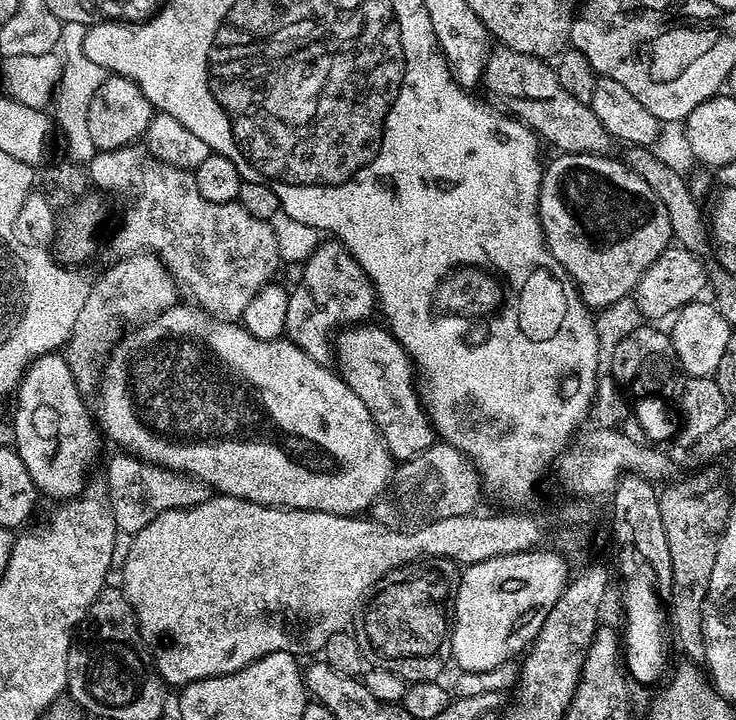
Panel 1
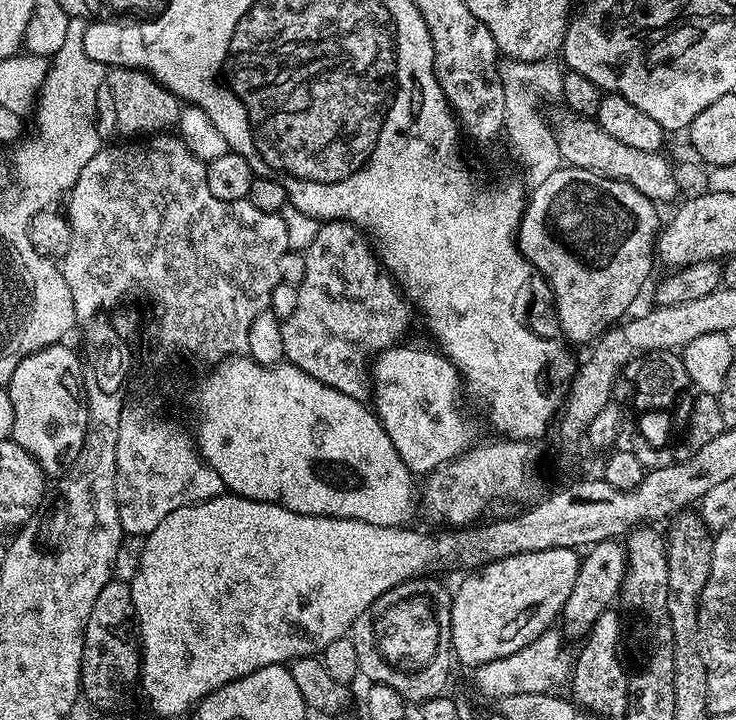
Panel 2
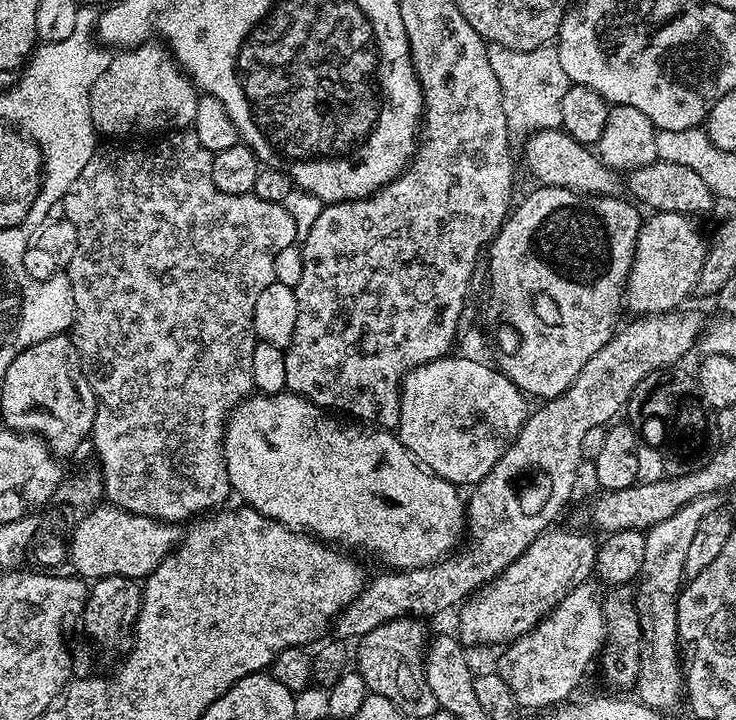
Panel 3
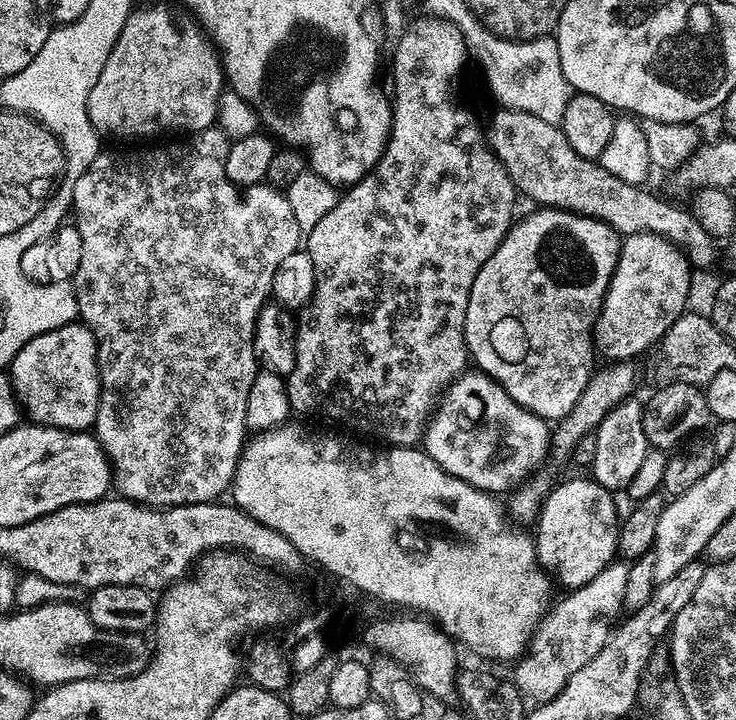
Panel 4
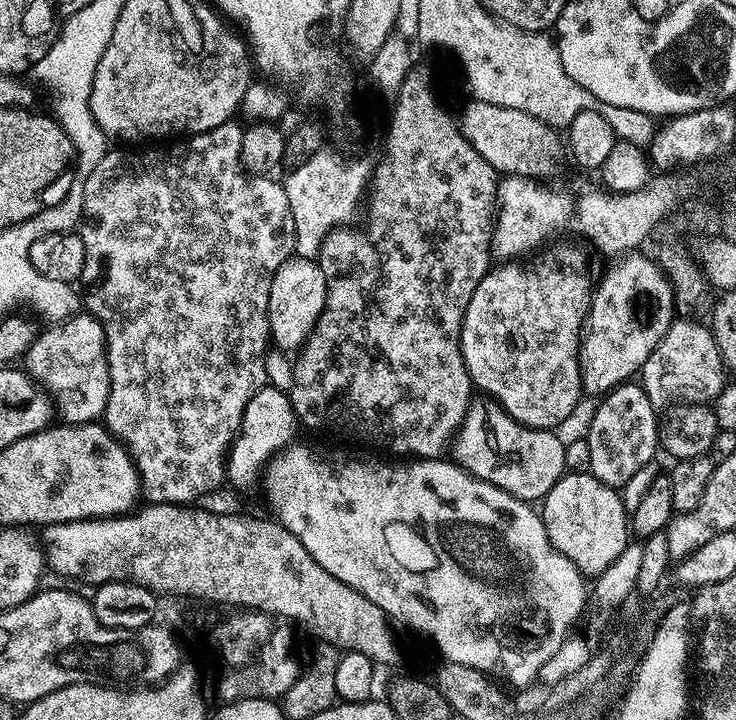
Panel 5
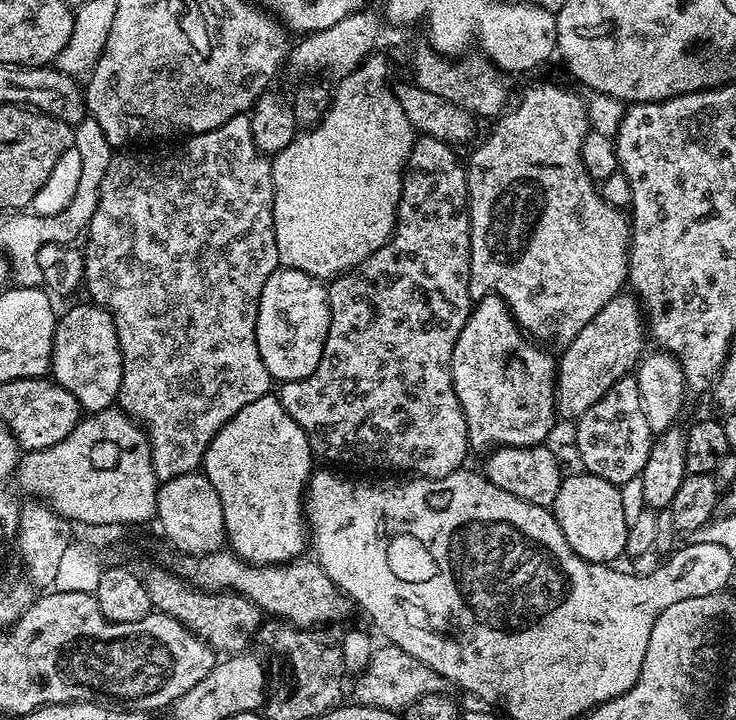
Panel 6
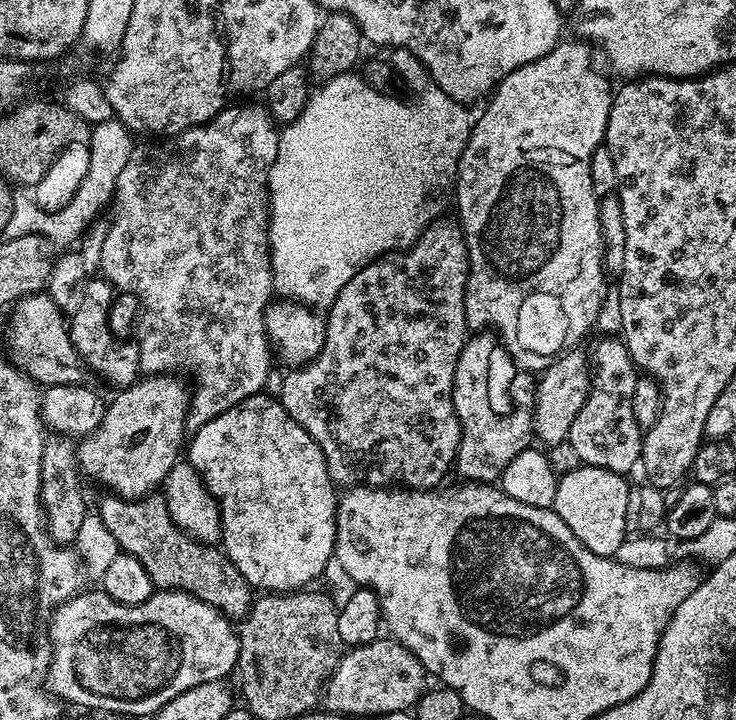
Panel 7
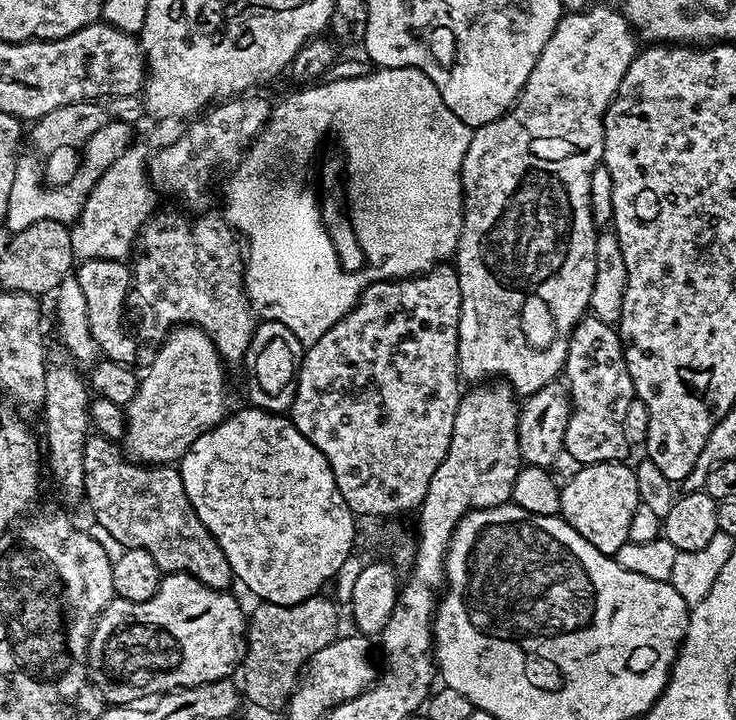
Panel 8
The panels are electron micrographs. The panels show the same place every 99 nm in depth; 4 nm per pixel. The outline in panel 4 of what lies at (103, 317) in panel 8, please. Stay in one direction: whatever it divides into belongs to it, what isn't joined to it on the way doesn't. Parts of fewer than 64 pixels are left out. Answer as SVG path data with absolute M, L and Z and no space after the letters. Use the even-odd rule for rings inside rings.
M73 322L58 326L46 334L38 334L26 346L18 350L10 365L12 389L22 405L22 412L33 424L43 424L45 428L60 428L64 432L83 432L91 429L96 422L100 405L100 375L96 361L96 339L87 324Z

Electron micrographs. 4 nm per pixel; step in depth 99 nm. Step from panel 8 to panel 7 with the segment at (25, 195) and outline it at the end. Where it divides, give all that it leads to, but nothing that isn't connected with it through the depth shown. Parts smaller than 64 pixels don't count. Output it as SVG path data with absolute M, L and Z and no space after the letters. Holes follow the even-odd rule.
M113 118L93 125L88 145L90 148L90 164L86 176L68 202L67 206L59 212L48 212L40 209L32 198L13 203L8 228L17 235L41 233L55 238L61 243L79 241L85 232L95 223L94 218L98 210L113 199L115 195L116 180L122 172L126 161L135 148L135 141L131 138L131 131L120 119Z

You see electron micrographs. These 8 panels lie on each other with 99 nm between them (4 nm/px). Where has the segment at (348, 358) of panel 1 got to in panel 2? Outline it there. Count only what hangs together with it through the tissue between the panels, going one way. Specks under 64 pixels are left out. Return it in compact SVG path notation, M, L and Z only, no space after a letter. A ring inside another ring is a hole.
M404 347L388 348L371 361L370 396L373 401L376 399L376 404L374 403L376 416L386 430L386 434L390 434L390 442L394 442L394 450L398 450L409 472L427 474L464 455L470 448L468 424L464 421L459 406L456 405L456 395L459 394L460 388L462 392L462 380L456 367L439 351L431 347L430 349Z

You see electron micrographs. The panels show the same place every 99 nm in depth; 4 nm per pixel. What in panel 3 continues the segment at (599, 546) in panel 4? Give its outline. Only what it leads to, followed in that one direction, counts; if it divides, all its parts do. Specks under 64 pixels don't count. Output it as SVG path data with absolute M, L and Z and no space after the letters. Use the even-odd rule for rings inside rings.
M553 526L500 576L494 577L475 594L470 595L459 609L460 632L465 645L500 644L508 646L531 631L549 612L576 587L589 583L596 570L597 541L584 532Z

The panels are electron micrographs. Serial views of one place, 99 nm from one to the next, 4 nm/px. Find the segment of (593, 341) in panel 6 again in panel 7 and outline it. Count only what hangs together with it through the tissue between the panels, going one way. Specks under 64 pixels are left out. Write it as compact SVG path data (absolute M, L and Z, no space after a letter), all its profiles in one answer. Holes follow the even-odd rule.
M580 350L561 352L547 365L549 368L541 374L540 380L538 376L538 383L535 385L536 404L532 407L532 426L535 439L541 440L541 445L553 446L567 441L570 426L574 426L574 418L578 410L582 410L592 387L589 357L576 351Z

